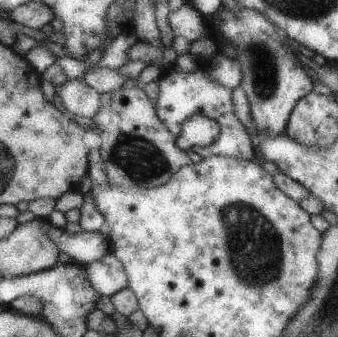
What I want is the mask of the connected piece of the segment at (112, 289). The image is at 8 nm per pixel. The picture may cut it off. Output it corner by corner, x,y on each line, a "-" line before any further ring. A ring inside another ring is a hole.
106,252
100,259
85,266
85,274
90,285
99,295
111,296
127,287
127,275
118,258

